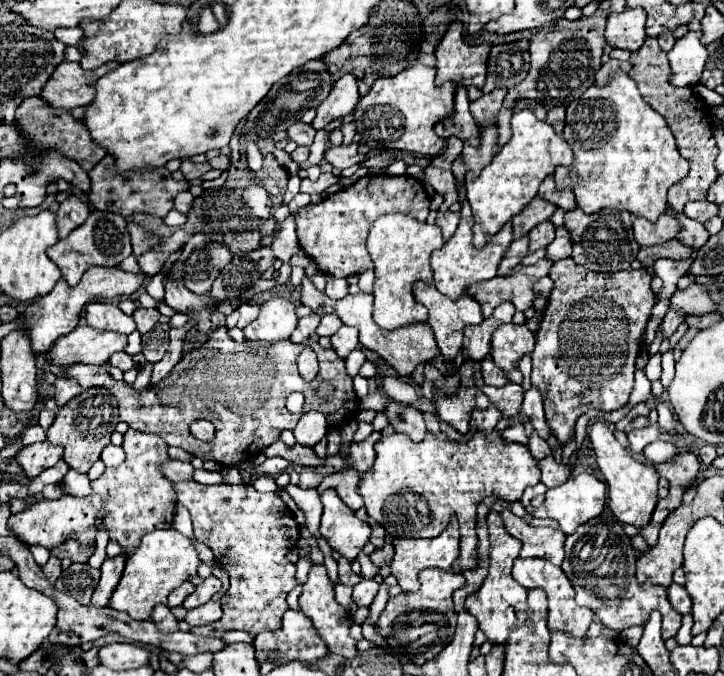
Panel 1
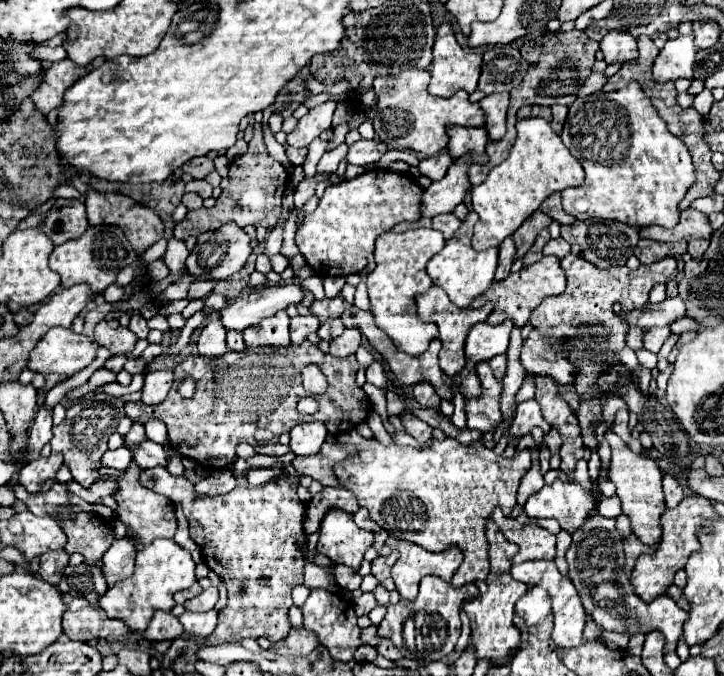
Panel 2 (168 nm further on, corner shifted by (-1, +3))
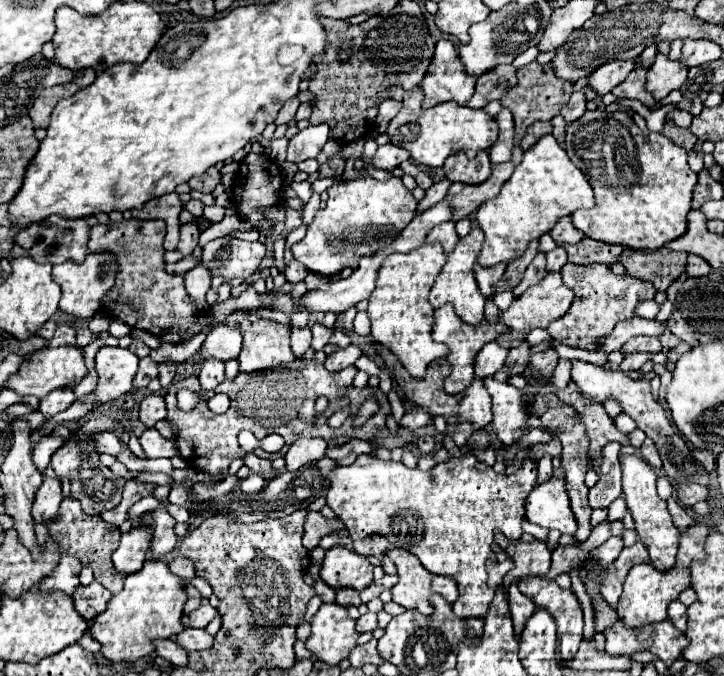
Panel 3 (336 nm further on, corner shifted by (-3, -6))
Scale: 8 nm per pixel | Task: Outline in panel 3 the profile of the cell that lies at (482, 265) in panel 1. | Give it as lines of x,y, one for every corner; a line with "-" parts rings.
472,228
468,236
460,238
460,242
456,244
454,252
448,256
444,268
436,276
434,286
430,290
430,304
434,308
440,308
440,306
444,306
444,304
450,302
450,304
454,304
456,314
464,322
468,322
468,324
480,324
484,320
484,304
486,304
486,298
480,294
478,282
476,282
476,276
474,276
474,262
476,262
476,256
478,256
478,250
480,250
482,240
484,240
484,234
482,234
480,228

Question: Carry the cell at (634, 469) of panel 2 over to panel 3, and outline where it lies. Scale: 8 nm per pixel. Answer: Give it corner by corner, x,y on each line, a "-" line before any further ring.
622,454
620,456
620,464
622,464
622,492
626,496
626,506
628,512
632,514
634,522
636,522
636,532
638,538
642,540
642,544
646,546
648,554
650,554
650,562
654,568
658,570
668,570
672,568
674,560
676,560
676,550
678,550
678,530
672,524
670,512
666,508
666,500
662,500
656,492
656,472
652,470
650,464
646,464
642,458
638,456
628,456

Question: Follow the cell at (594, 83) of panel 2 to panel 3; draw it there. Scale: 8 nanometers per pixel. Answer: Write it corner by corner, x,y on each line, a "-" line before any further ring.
578,90
578,92
572,94
570,102
564,106
564,112
560,112
560,114
564,116
566,122
574,122
574,120
578,120
578,118
586,112
586,102
588,102
588,100
586,100
584,92

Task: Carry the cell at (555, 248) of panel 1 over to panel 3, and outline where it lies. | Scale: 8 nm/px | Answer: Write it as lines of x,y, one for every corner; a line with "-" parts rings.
558,246
552,252
548,252
546,258
548,258
548,264
546,264
546,270
548,272
550,270
562,270
562,266
568,262
568,254
566,254
566,250
562,246

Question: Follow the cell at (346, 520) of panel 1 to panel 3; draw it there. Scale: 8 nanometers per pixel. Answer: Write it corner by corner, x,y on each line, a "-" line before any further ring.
334,546
326,550
324,562
320,566
320,578
332,588
352,586
362,590
372,582
372,570
374,566
366,556
356,554
356,550
346,546

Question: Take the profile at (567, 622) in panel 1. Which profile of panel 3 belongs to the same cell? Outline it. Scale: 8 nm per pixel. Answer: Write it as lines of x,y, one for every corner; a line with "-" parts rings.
524,578
518,582
522,594
530,596
538,608
546,608
558,622
560,656
562,660
572,660
582,642
582,608
572,590
560,588
548,578

